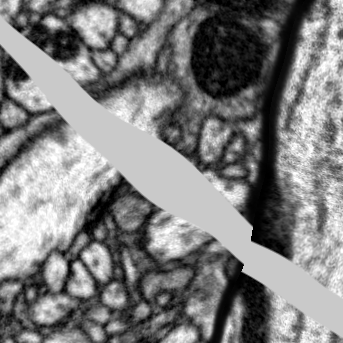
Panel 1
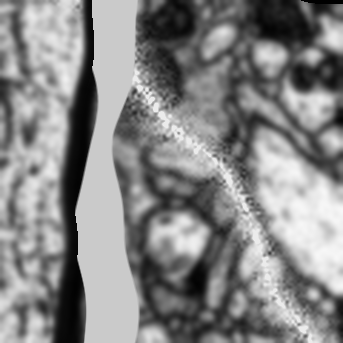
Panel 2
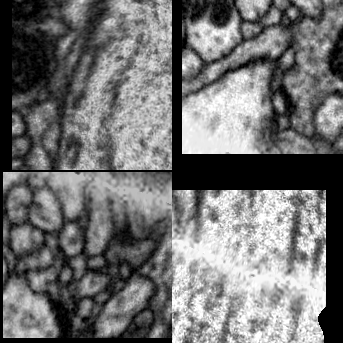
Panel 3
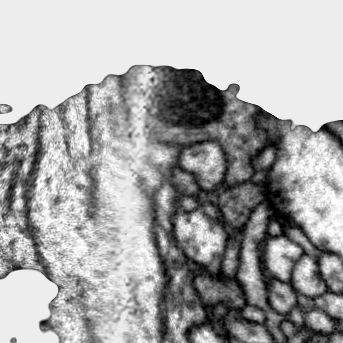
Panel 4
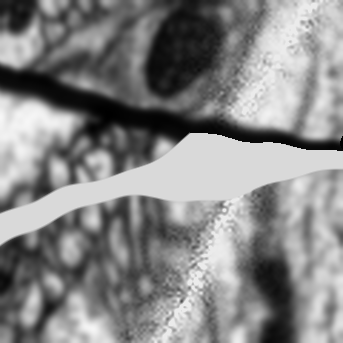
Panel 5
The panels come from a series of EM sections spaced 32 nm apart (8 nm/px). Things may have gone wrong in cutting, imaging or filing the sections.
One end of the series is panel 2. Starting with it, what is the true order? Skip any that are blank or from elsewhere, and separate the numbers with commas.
2, 3, 4, 5, 1

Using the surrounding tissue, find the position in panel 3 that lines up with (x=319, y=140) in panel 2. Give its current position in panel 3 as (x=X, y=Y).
(x=199, y=67)

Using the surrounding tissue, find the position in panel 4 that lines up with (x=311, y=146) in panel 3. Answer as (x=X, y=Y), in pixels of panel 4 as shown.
(x=226, y=196)

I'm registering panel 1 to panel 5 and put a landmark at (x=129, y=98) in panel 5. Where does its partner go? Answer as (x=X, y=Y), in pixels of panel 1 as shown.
(x=183, y=98)

